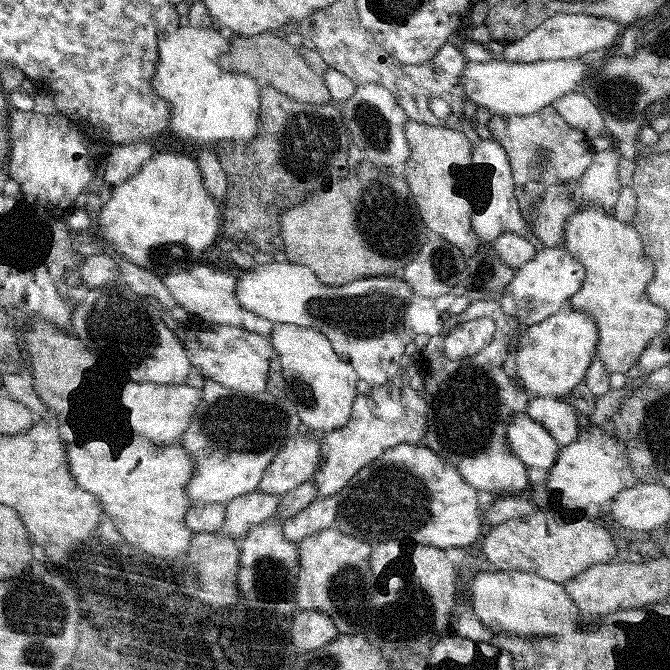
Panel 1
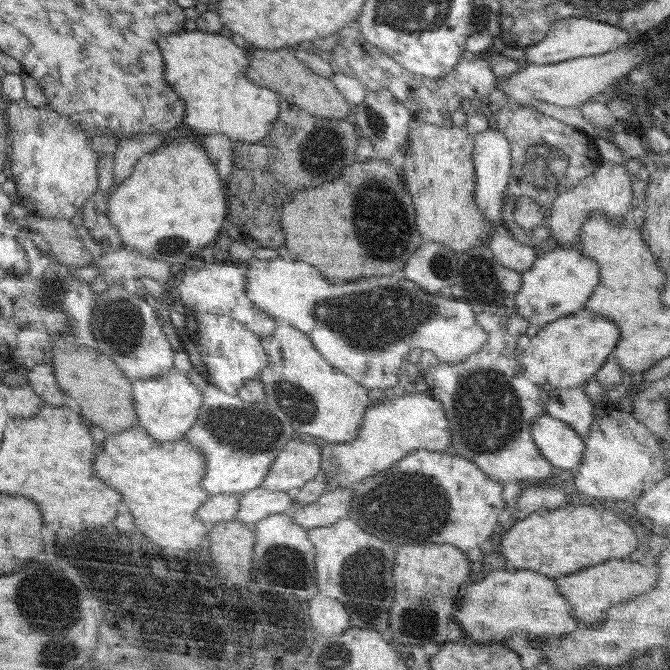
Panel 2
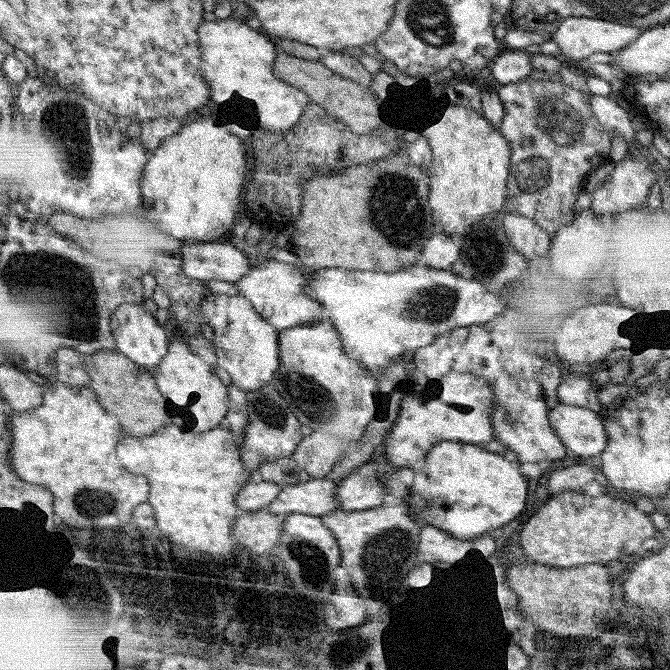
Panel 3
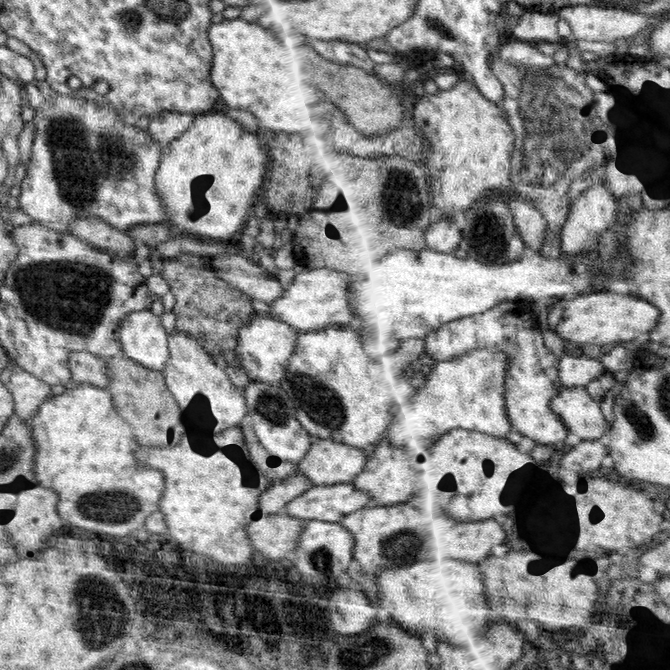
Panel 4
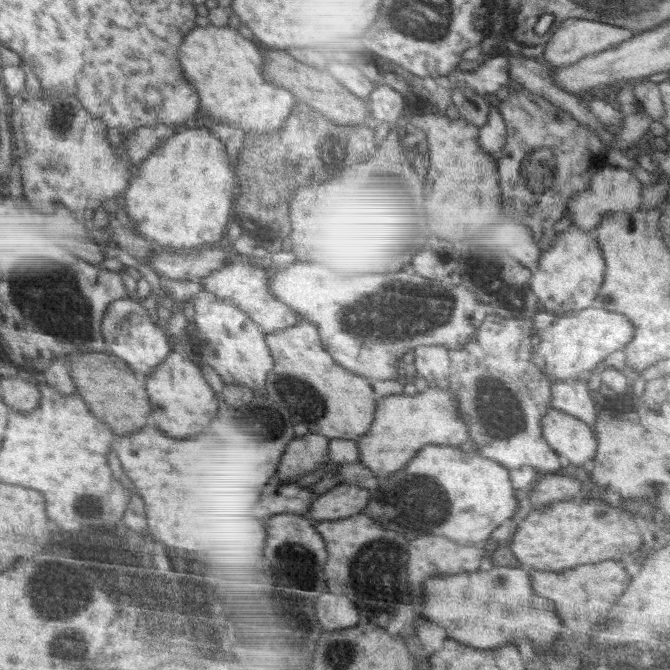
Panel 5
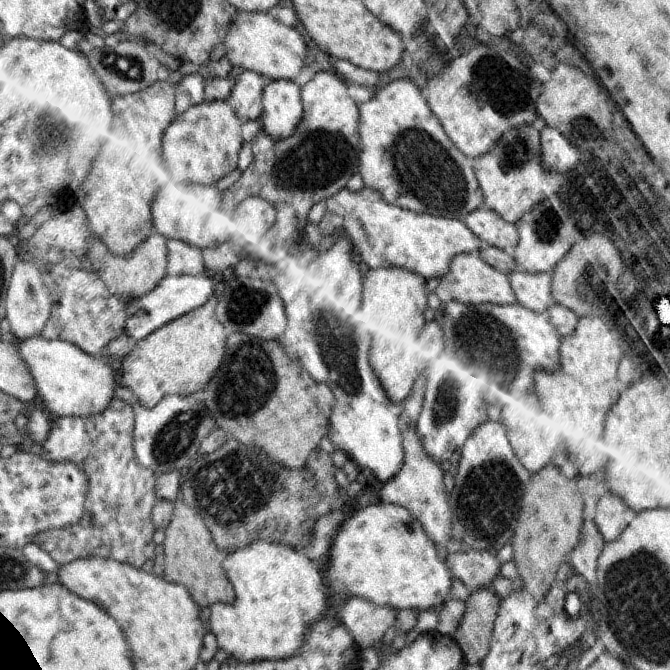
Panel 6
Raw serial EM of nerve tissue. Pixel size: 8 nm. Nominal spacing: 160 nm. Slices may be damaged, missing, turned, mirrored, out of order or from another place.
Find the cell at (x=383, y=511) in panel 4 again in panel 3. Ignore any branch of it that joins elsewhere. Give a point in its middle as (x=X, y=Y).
(x=379, y=546)

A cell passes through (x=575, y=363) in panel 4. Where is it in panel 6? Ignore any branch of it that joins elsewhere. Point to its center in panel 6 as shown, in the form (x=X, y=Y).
(x=246, y=101)

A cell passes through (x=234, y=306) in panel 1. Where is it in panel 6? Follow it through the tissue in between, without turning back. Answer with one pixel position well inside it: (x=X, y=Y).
(x=418, y=485)

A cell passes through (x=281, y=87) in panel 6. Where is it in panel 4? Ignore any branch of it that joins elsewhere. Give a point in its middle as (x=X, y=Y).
(x=584, y=417)

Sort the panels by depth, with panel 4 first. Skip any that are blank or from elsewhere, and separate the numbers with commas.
4, 3, 5, 2, 1, 6

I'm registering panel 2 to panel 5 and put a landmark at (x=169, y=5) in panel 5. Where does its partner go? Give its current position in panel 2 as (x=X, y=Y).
(x=169, y=5)

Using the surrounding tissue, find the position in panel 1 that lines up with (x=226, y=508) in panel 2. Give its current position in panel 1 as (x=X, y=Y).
(x=229, y=512)

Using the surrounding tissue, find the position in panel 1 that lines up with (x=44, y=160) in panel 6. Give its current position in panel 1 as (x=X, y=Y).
(x=665, y=220)

